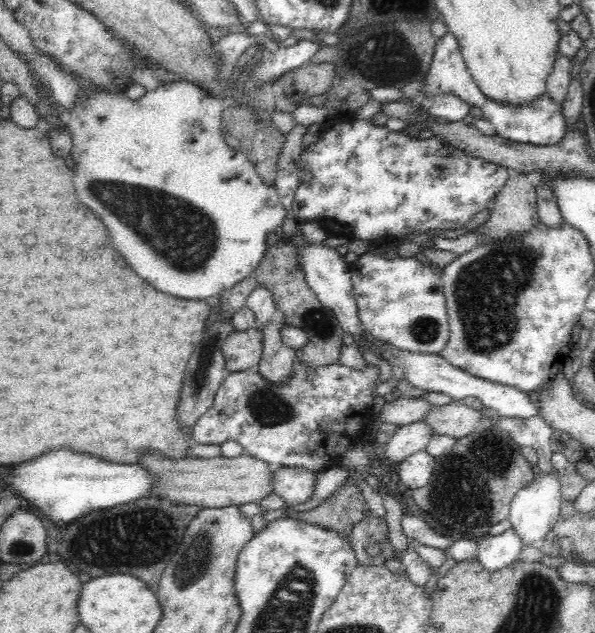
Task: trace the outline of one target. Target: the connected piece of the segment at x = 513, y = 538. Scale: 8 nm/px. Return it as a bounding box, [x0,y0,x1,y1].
[475,529,522,572]

